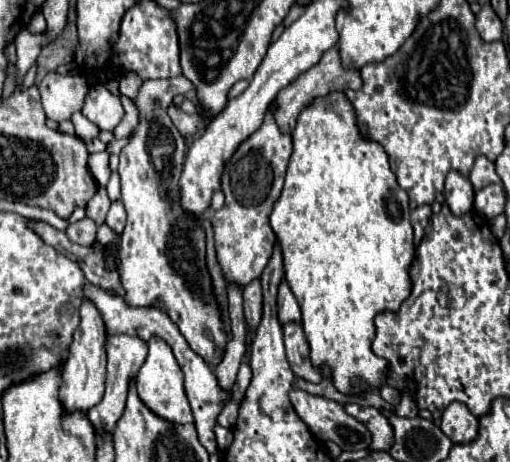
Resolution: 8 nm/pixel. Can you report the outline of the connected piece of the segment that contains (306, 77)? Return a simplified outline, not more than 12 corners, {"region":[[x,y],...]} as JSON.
{"region":[[339,49],[279,91],[275,119],[291,133],[299,111],[331,91],[361,89]]}

